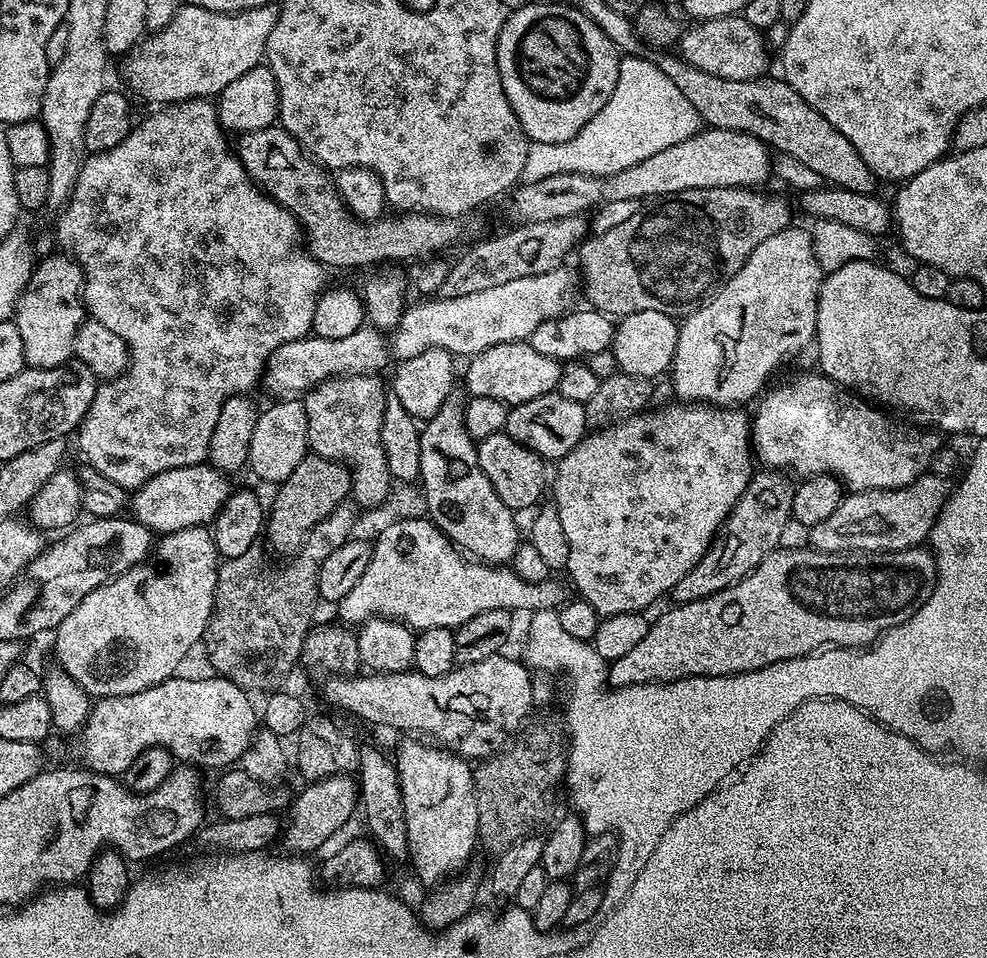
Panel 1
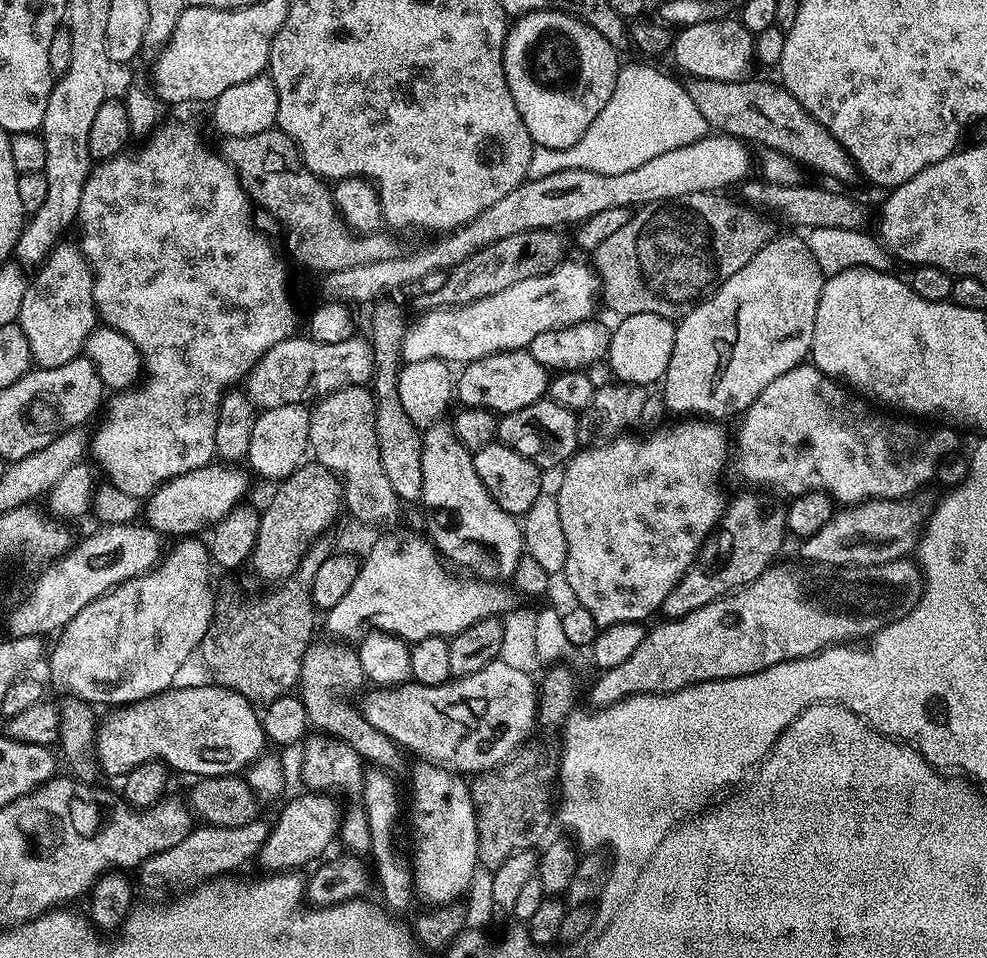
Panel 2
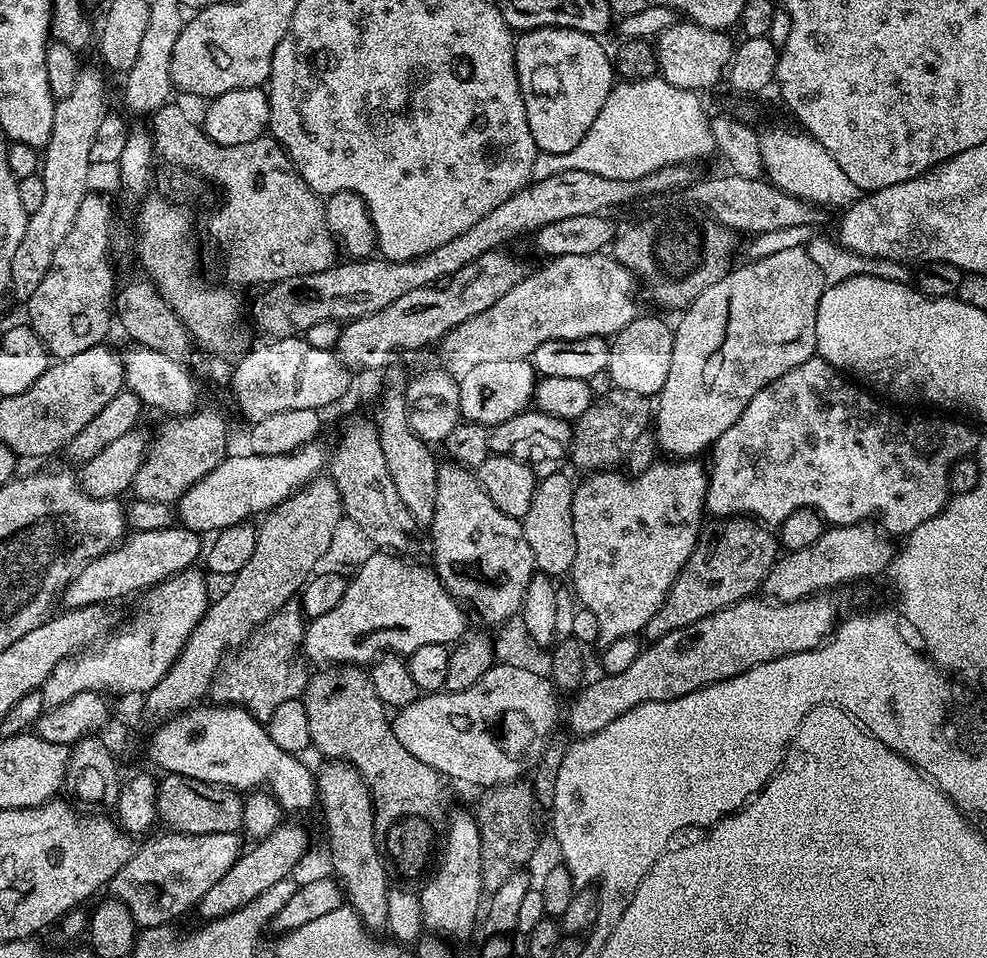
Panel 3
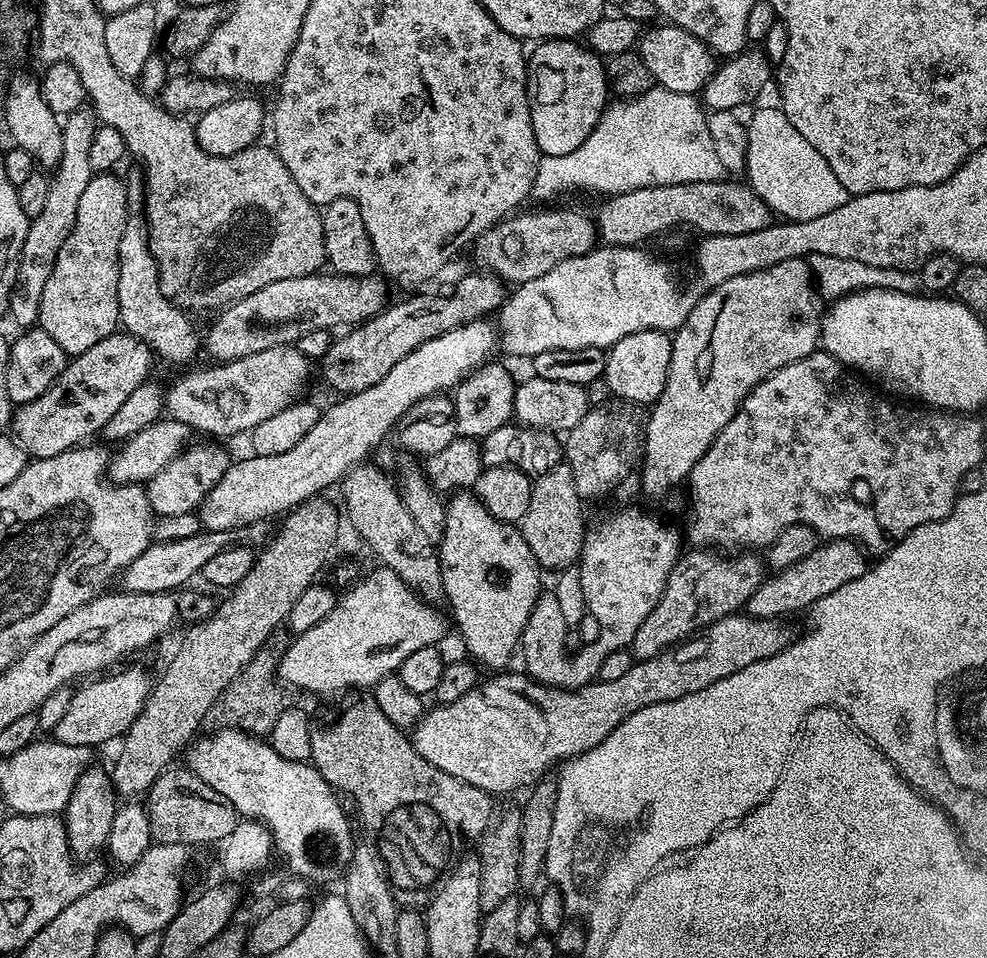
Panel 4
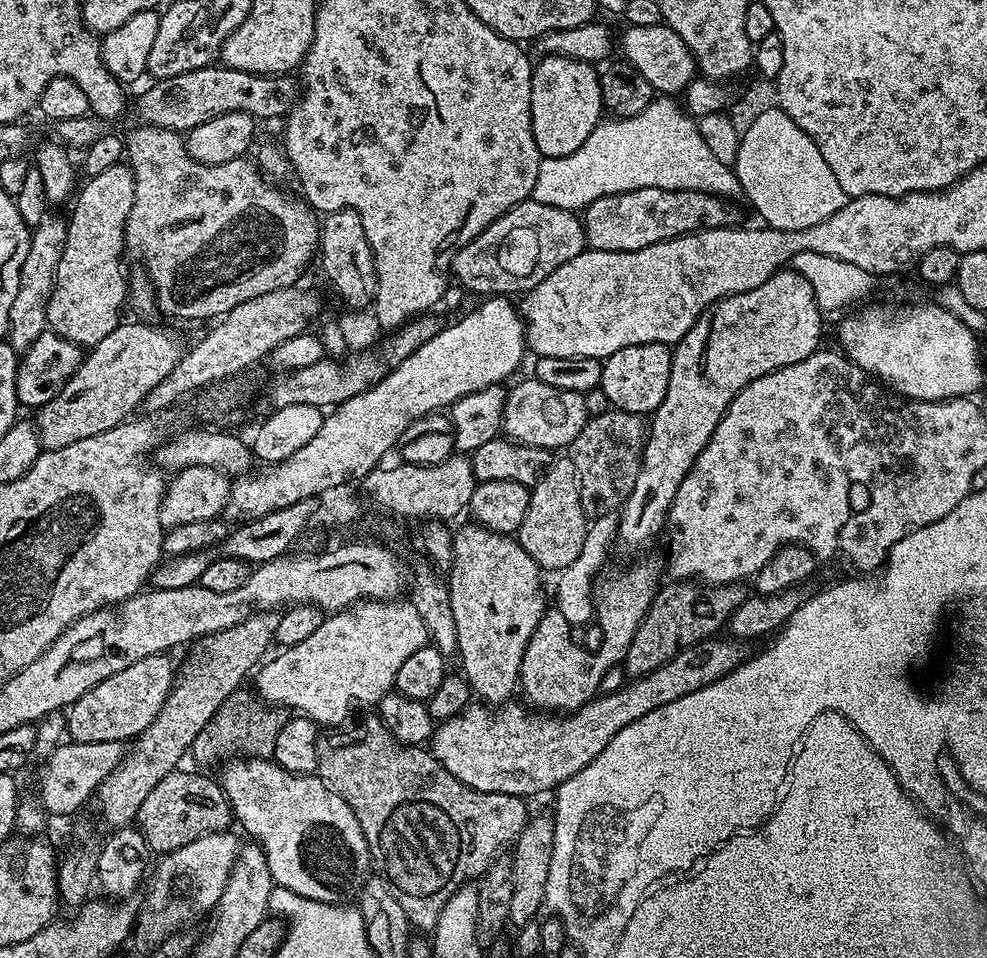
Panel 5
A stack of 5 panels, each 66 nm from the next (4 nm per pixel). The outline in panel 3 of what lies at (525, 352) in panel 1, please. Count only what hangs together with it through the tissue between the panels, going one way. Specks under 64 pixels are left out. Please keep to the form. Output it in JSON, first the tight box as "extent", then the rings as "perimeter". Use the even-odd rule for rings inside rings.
{"extent":[458,360,538,426],"perimeter":[[[528,360],[482,362],[473,368],[463,369],[458,380],[460,415],[470,424],[491,426],[506,422],[533,403],[537,379],[538,373]]]}

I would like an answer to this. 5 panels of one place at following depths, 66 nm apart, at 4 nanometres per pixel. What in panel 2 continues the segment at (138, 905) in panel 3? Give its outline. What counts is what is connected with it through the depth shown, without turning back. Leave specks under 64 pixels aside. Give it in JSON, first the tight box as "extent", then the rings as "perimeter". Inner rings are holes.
{"extent":[138,818,269,902],"perimeter":[[[257,818],[246,822],[242,826],[214,826],[213,824],[204,824],[203,826],[193,827],[191,832],[186,834],[186,838],[182,838],[174,846],[170,846],[161,852],[155,852],[154,855],[143,860],[138,866],[140,872],[140,884],[138,880],[138,888],[149,896],[149,901],[164,902],[169,898],[179,897],[181,894],[187,894],[193,888],[199,888],[201,884],[207,884],[210,880],[227,877],[235,868],[240,868],[248,859],[259,857],[262,842],[266,842],[268,837],[269,821],[263,818]]]}

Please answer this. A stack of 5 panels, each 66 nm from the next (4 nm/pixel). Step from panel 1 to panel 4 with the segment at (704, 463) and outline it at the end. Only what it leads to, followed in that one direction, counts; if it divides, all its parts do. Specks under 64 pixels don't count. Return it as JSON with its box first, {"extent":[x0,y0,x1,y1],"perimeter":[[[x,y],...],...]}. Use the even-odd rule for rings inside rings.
{"extent":[552,508,682,688],"perimeter":[[[624,508],[585,531],[578,569],[585,609],[599,623],[599,637],[583,645],[579,652],[571,653],[569,660],[552,660],[552,680],[556,680],[556,688],[585,688],[599,677],[606,657],[623,652],[631,645],[638,626],[642,626],[650,610],[658,606],[670,570],[680,561],[680,540],[682,544],[681,529],[679,532],[674,525],[656,516],[647,516],[636,508]]]}

